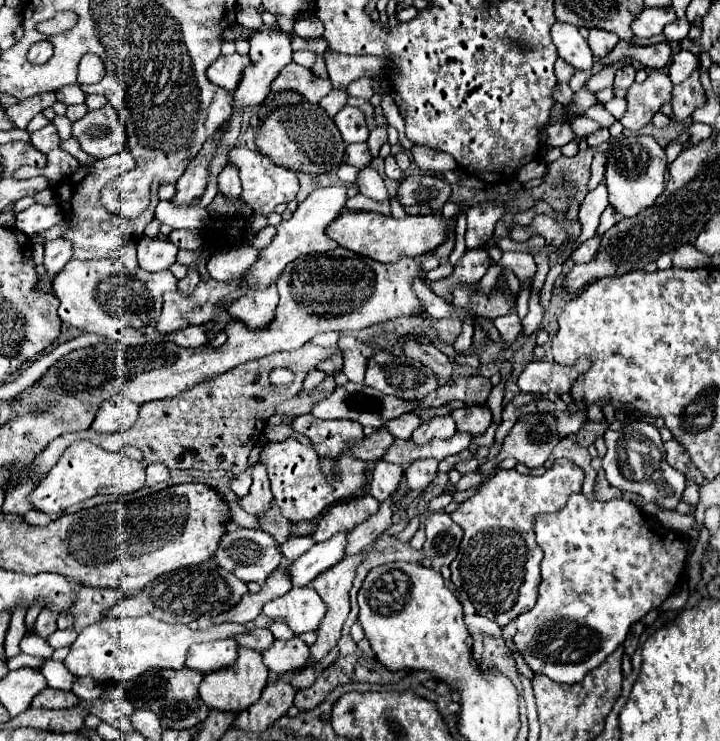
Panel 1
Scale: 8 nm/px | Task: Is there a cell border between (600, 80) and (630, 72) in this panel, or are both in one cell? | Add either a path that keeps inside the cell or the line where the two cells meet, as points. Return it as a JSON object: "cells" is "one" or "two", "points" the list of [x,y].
{"cells":"two","points":[[613,86],[616,71],[620,67],[623,67],[627,64]]}

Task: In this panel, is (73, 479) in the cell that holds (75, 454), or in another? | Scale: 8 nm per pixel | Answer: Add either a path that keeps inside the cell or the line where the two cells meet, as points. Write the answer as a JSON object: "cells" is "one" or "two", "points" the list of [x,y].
{"cells":"one","points":[[75,472]]}

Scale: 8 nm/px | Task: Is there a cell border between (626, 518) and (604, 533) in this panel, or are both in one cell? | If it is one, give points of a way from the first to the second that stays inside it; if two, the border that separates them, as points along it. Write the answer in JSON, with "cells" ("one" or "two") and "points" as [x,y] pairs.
{"cells":"one","points":[[609,530]]}

